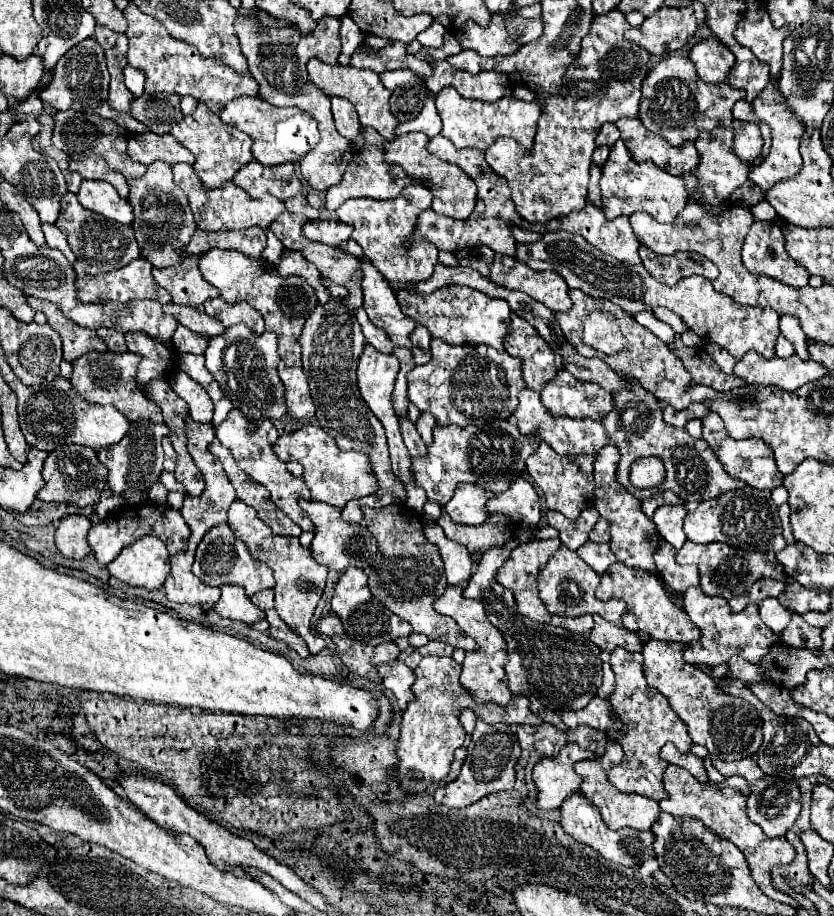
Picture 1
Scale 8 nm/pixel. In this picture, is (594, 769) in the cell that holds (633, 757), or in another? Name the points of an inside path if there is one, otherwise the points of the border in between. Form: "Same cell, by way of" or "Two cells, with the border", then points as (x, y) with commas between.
Two cells, with the border (609, 739), (622, 746), (624, 759), (608, 772), (608, 782), (615, 786), (616, 790), (623, 792), (623, 794), (641, 794), (655, 800)

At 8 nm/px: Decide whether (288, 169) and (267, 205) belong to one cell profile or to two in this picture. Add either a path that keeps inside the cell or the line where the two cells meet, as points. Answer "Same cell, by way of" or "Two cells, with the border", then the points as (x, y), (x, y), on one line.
Two cells, with the border (233, 180), (252, 198), (258, 199), (266, 194), (271, 194), (285, 201)

